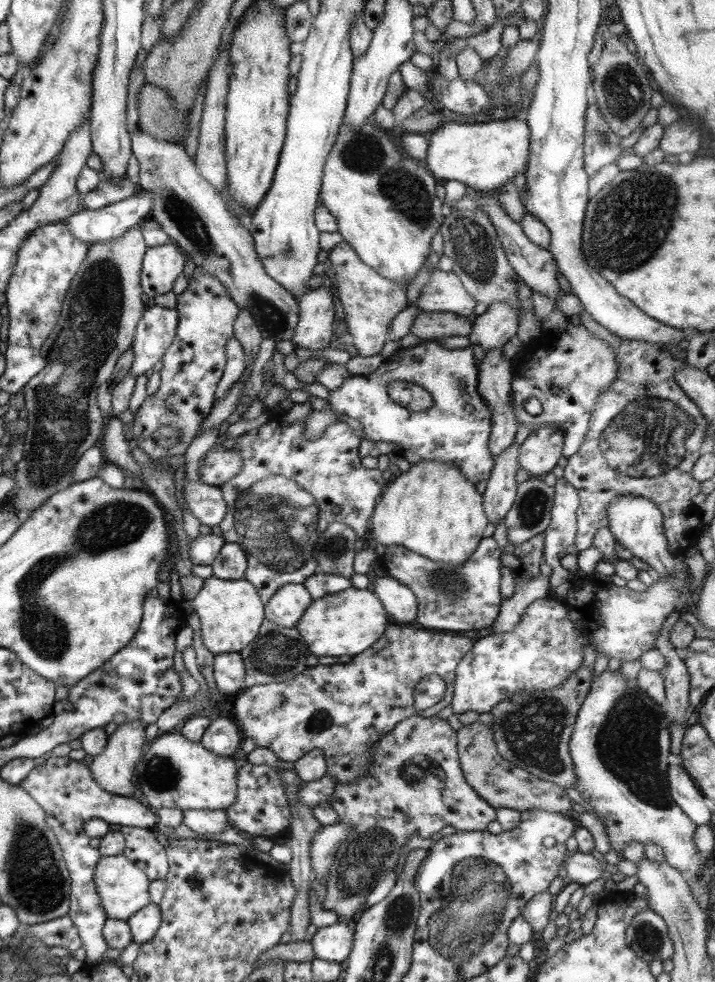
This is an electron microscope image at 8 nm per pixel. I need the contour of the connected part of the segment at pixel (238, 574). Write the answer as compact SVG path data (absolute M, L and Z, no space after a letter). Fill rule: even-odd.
M224 543L215 560L210 564L212 574L221 580L237 580L244 578L248 558L245 551L235 543Z

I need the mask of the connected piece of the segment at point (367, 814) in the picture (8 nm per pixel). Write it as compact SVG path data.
M419 713L398 722L393 730L373 742L369 754L369 770L365 776L355 782L336 783L329 796L329 804L337 813L338 821L349 825L349 834L338 844L334 854L323 896L322 908L333 910L340 919L352 922L362 911L362 903L367 894L383 873L394 870L398 854L411 835L429 838L439 832L443 826L451 826L455 831L486 832L486 826L494 820L495 809L489 806L466 782L461 772L457 749L456 735L445 719L437 715L429 718Z

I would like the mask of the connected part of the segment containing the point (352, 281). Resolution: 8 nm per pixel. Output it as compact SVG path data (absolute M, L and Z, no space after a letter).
M340 241L328 251L326 266L334 274L337 298L341 302L347 324L348 342L356 348L358 356L379 354L383 342L387 340L387 330L393 316L406 307L406 284L381 277L377 271L361 262L345 241Z

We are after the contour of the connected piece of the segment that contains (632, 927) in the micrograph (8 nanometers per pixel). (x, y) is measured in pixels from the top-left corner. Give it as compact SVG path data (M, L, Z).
M651 909L637 912L625 930L626 946L644 962L670 960L673 944L663 919Z

